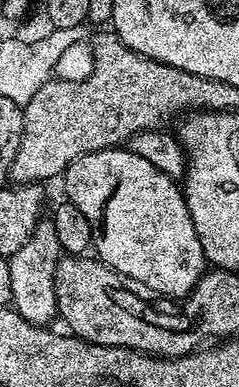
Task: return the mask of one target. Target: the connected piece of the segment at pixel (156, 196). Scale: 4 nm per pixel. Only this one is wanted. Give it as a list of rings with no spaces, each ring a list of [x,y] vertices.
[[[126,146],[89,152],[66,168],[65,180],[65,199],[88,218],[94,235],[92,248],[103,264],[127,281],[135,280],[130,282],[143,284],[148,291],[159,292],[162,296],[186,296],[197,286],[202,271],[208,268],[208,261],[200,246],[196,226],[192,226],[183,189],[179,185],[177,188],[171,177],[156,170],[148,158],[140,158],[140,154],[131,152]]]

